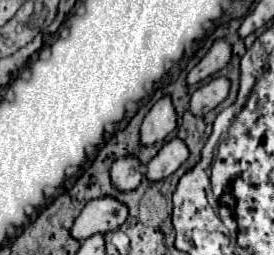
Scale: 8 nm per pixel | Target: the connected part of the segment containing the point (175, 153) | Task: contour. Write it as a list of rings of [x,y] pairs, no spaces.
[[[174,138],[162,146],[162,150],[148,162],[146,180],[158,182],[168,178],[178,170],[178,166],[188,158],[188,148],[182,140]]]

